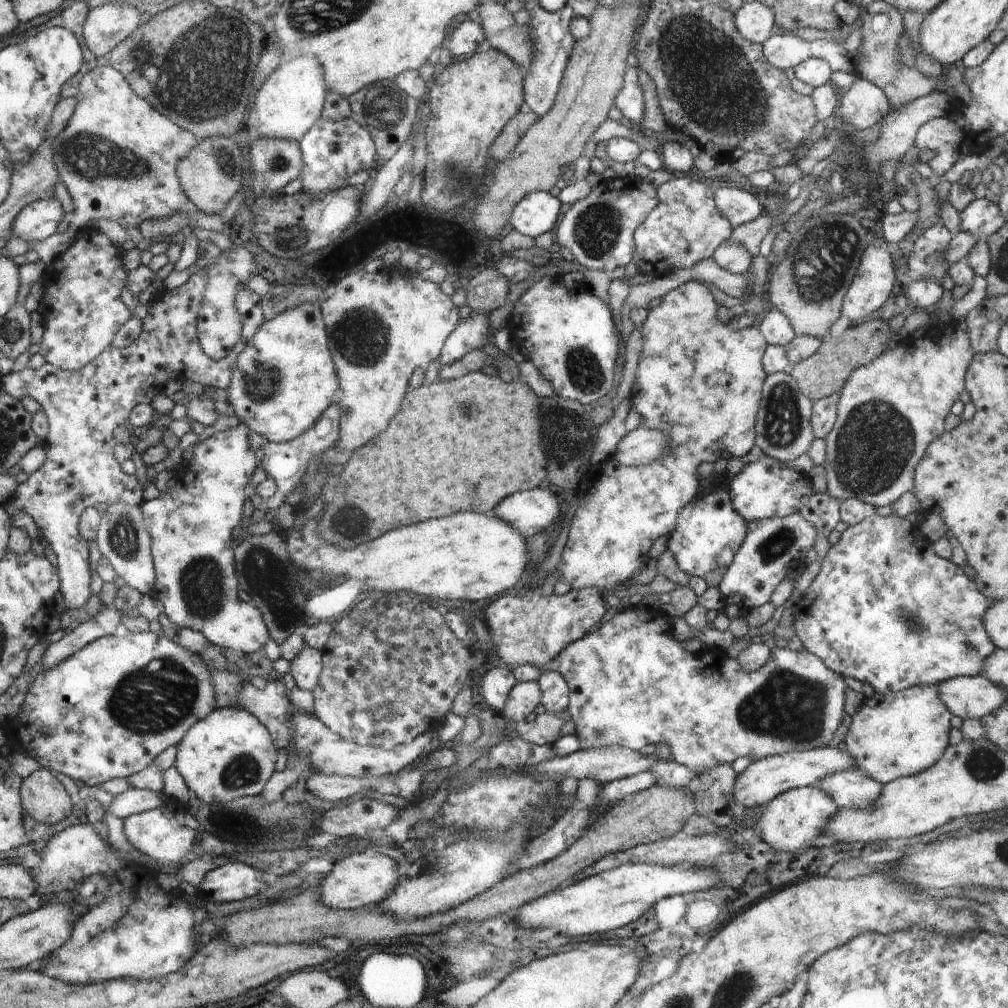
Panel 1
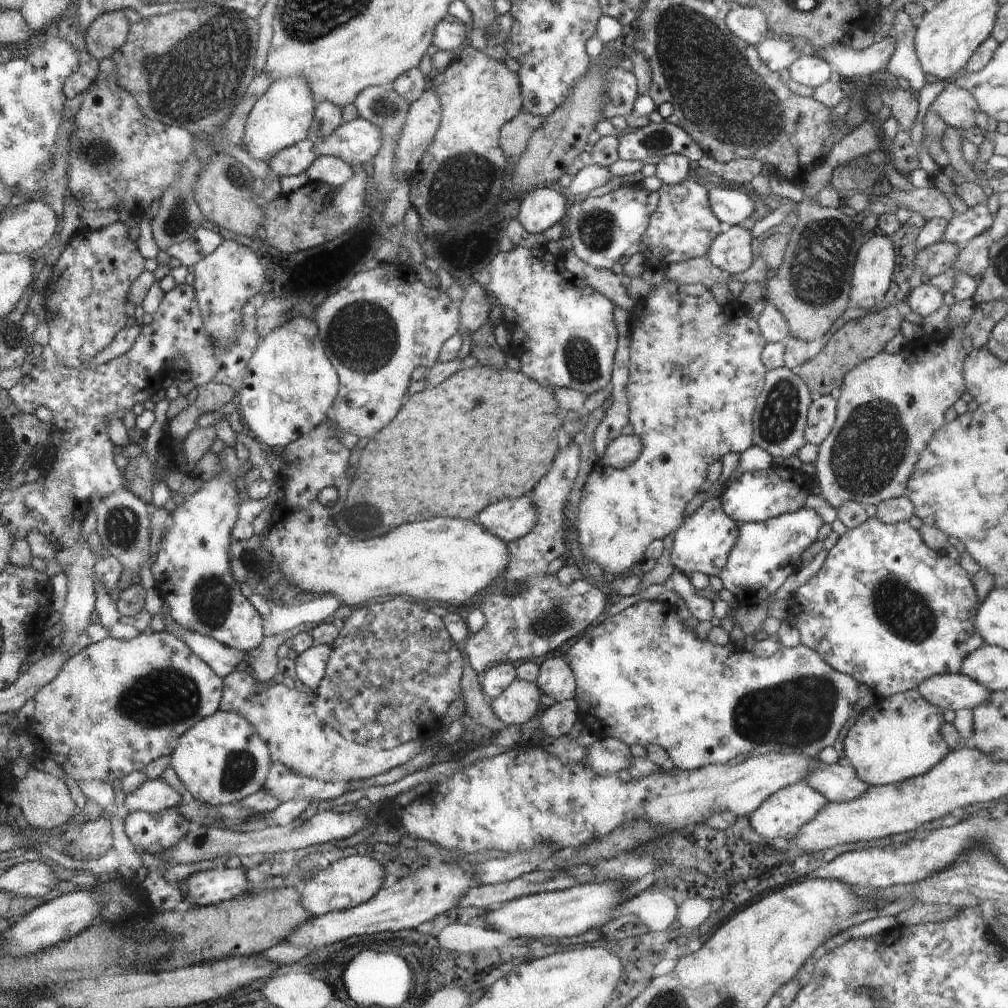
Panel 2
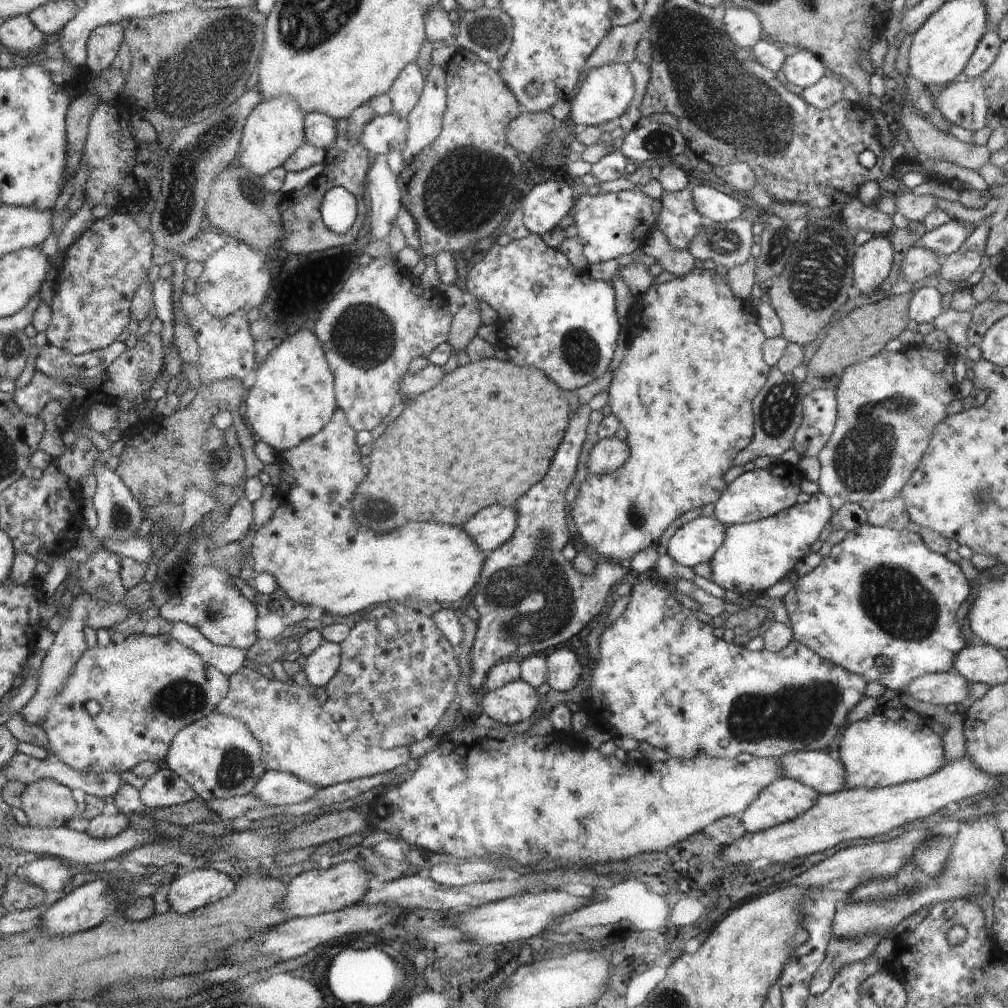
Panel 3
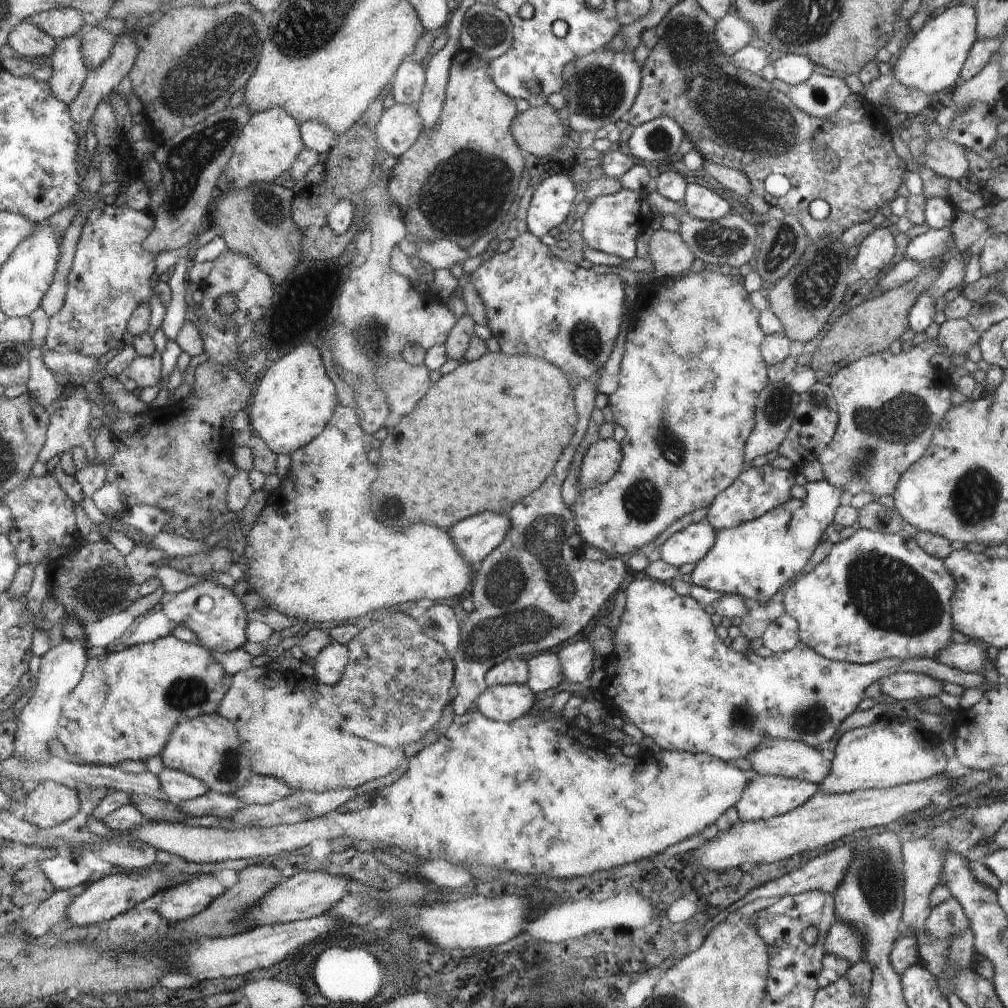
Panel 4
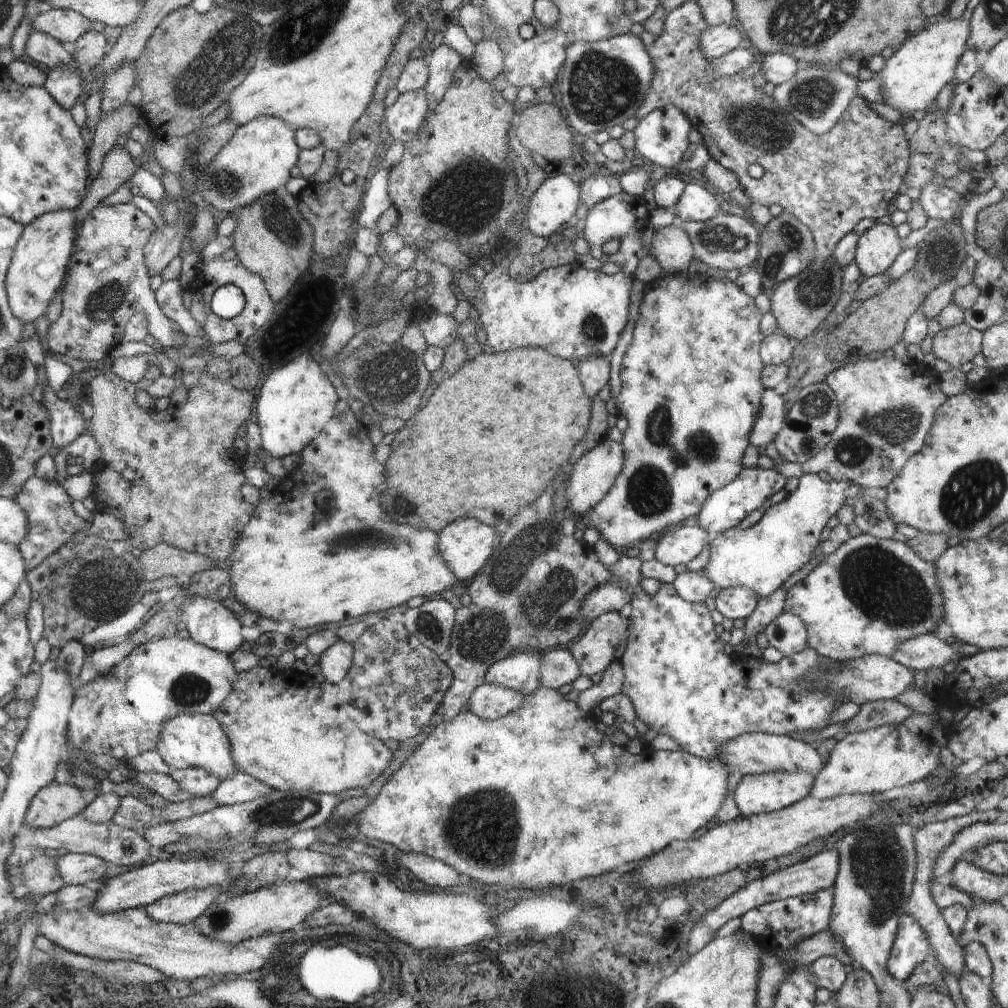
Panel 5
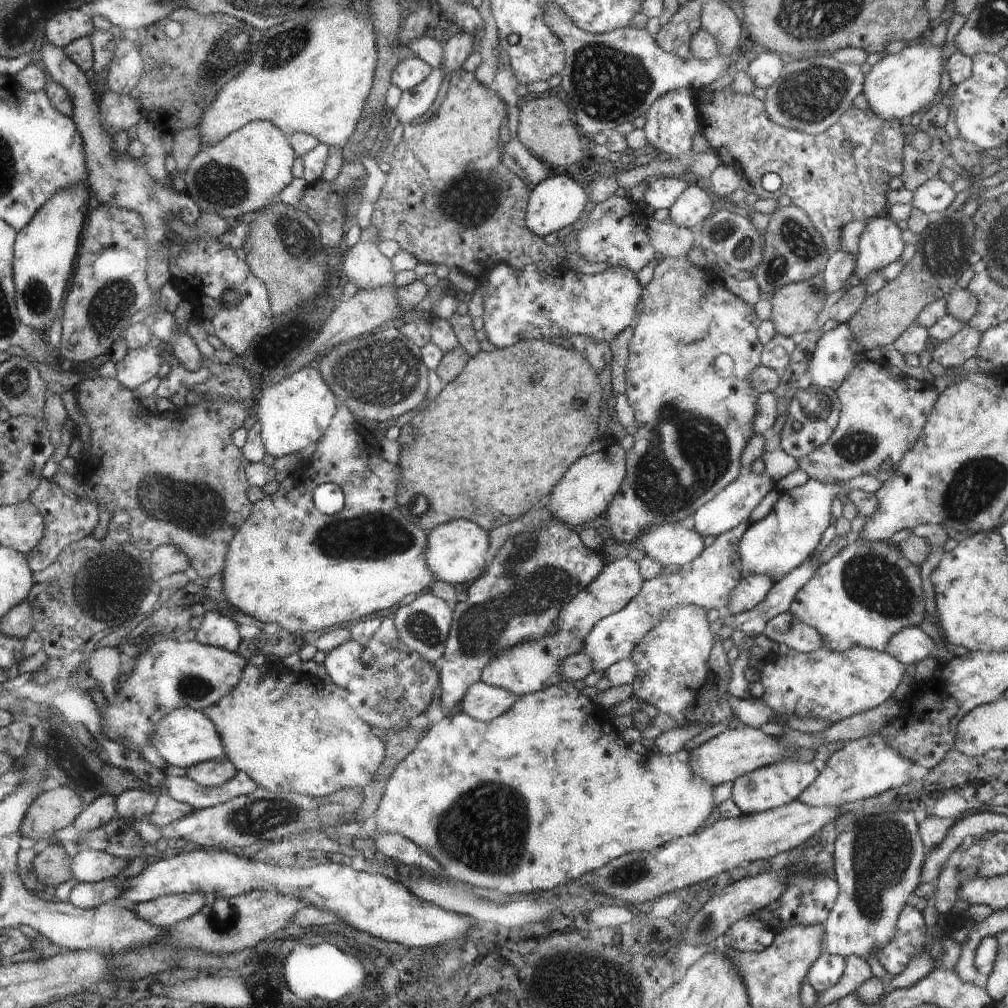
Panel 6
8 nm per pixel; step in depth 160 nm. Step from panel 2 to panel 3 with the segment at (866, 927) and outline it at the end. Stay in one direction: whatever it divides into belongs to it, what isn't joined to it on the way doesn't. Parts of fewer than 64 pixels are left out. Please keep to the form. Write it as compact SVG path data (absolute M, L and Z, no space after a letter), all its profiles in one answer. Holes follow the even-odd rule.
M874 935L864 939L839 939L833 936L827 944L822 964L812 977L809 993L822 994L843 966L868 958L873 954L875 945Z

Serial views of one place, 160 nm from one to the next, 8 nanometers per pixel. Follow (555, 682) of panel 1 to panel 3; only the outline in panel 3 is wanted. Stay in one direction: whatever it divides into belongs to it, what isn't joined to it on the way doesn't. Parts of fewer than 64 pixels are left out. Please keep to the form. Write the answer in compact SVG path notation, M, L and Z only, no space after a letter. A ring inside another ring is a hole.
M558 648L547 656L547 682L554 690L566 692L574 688L582 669L578 655L568 648Z

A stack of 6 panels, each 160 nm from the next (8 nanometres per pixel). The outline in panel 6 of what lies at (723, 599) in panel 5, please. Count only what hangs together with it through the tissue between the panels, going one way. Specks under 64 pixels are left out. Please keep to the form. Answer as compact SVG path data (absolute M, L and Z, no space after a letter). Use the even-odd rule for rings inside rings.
M750 573L744 575L735 588L726 613L736 614L754 608L766 598L774 584L768 575Z

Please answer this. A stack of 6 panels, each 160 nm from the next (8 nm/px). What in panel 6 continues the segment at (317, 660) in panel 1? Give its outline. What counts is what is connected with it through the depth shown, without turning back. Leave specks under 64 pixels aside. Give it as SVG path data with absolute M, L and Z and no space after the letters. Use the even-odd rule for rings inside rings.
M346 641L326 654L324 666L332 683L346 689L350 678L354 677L363 656L365 646L358 641Z

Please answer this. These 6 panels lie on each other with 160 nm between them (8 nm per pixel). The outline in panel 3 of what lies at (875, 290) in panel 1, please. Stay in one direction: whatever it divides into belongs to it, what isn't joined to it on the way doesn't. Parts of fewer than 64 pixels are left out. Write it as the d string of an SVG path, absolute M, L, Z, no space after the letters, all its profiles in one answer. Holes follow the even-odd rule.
M873 236L857 247L853 260L854 292L868 294L877 289L891 274L892 243L889 236Z

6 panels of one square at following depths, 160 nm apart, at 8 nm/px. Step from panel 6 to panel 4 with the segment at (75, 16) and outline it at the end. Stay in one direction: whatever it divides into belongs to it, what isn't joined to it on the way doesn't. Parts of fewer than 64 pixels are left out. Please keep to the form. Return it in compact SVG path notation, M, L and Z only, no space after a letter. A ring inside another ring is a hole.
M60 7L36 13L30 22L51 37L66 39L82 28L82 14L72 7Z

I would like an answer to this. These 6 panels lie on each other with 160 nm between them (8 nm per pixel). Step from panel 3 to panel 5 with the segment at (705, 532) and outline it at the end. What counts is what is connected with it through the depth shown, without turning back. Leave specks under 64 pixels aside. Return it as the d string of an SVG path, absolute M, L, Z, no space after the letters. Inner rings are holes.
M698 524L668 529L654 544L655 559L665 565L688 564L708 544L707 532Z

